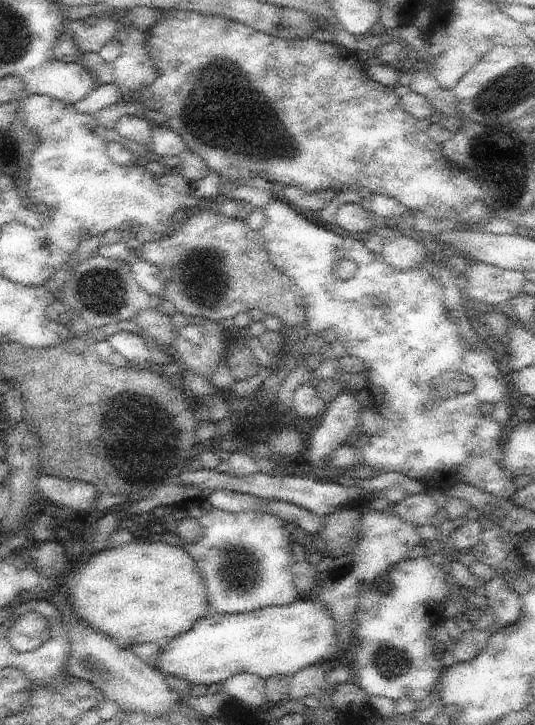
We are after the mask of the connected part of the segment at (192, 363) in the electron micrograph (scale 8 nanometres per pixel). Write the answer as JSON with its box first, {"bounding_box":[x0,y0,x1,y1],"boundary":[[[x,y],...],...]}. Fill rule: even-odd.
{"bounding_box":[171,313,226,381],"boundary":[[[174,313],[171,317],[174,321],[174,332],[176,333],[172,345],[175,348],[177,360],[190,368],[191,377],[198,375],[208,381],[212,380],[214,370],[220,364],[224,364],[226,345],[224,343],[223,328],[217,322],[207,318],[200,318],[200,316]]]}

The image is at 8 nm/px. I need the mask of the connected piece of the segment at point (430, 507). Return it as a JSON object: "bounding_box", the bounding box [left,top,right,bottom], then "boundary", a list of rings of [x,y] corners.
{"bounding_box":[392,491,438,528],"boundary":[[[430,491],[421,494],[408,495],[406,499],[392,506],[404,522],[410,522],[420,528],[430,525],[438,514],[438,505],[432,499]]]}

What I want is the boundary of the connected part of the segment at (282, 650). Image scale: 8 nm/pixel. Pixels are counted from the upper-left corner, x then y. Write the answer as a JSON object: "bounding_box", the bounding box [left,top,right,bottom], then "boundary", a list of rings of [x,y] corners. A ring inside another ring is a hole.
{"bounding_box":[156,600,340,686],"boundary":[[[296,600],[294,604],[267,606],[254,612],[245,613],[214,613],[208,610],[188,632],[170,640],[162,649],[156,668],[168,676],[176,676],[190,682],[191,685],[203,684],[210,686],[226,682],[234,675],[252,673],[264,679],[273,676],[293,676],[296,672],[322,662],[330,660],[340,652],[338,628],[330,614],[330,610],[320,600]]]}

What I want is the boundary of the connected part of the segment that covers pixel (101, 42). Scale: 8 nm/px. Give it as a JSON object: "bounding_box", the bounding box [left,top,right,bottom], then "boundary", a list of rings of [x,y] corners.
{"bounding_box":[67,18,121,54],"boundary":[[[112,18],[104,19],[102,22],[96,22],[96,26],[90,26],[86,19],[73,20],[67,27],[74,35],[80,50],[85,52],[95,52],[98,54],[100,48],[110,42],[113,38],[121,39],[121,35]]]}

